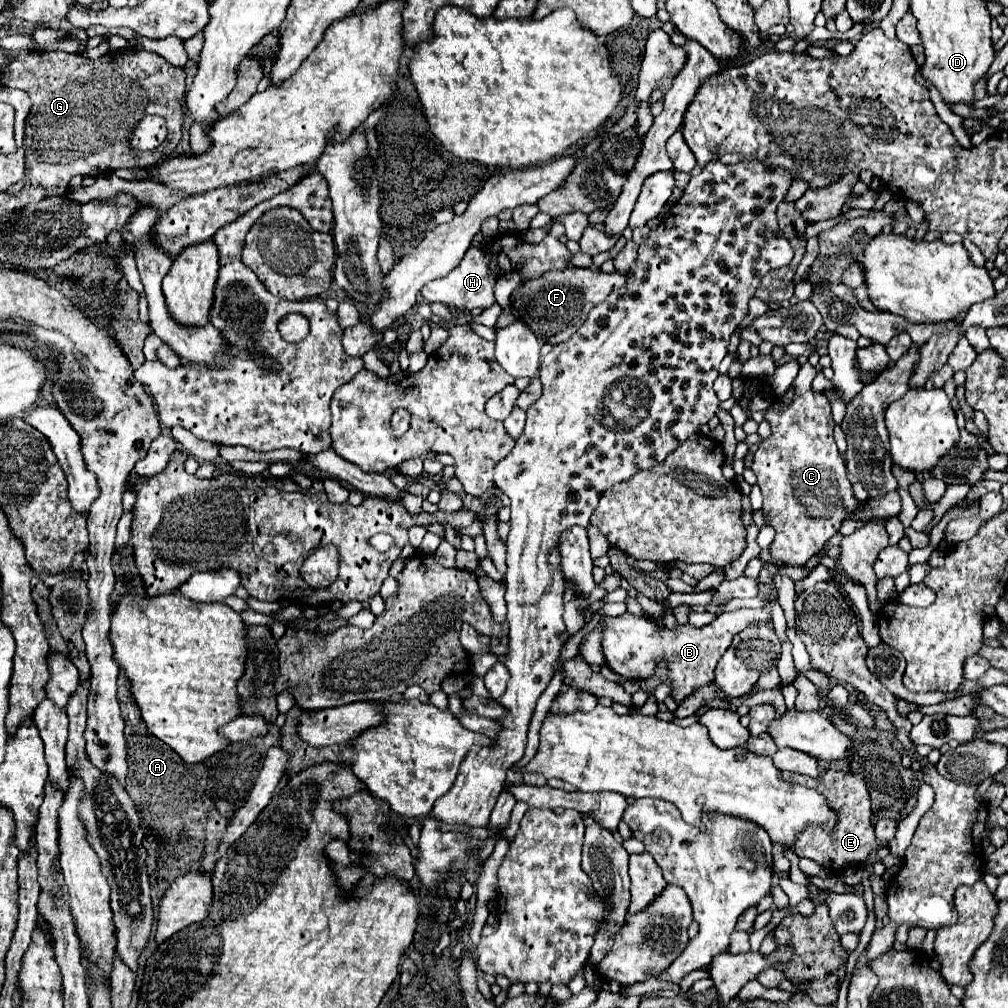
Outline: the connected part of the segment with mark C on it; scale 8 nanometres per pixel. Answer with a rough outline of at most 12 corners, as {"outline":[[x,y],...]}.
{"outline":[[817,370],[765,410],[751,466],[771,554],[805,564],[859,504]]}

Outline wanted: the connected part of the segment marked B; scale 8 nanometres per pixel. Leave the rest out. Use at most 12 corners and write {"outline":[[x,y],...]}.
{"outline":[[765,610],[719,614],[667,630],[649,616],[605,616],[607,666],[647,680],[667,662],[681,704],[731,638]]}

